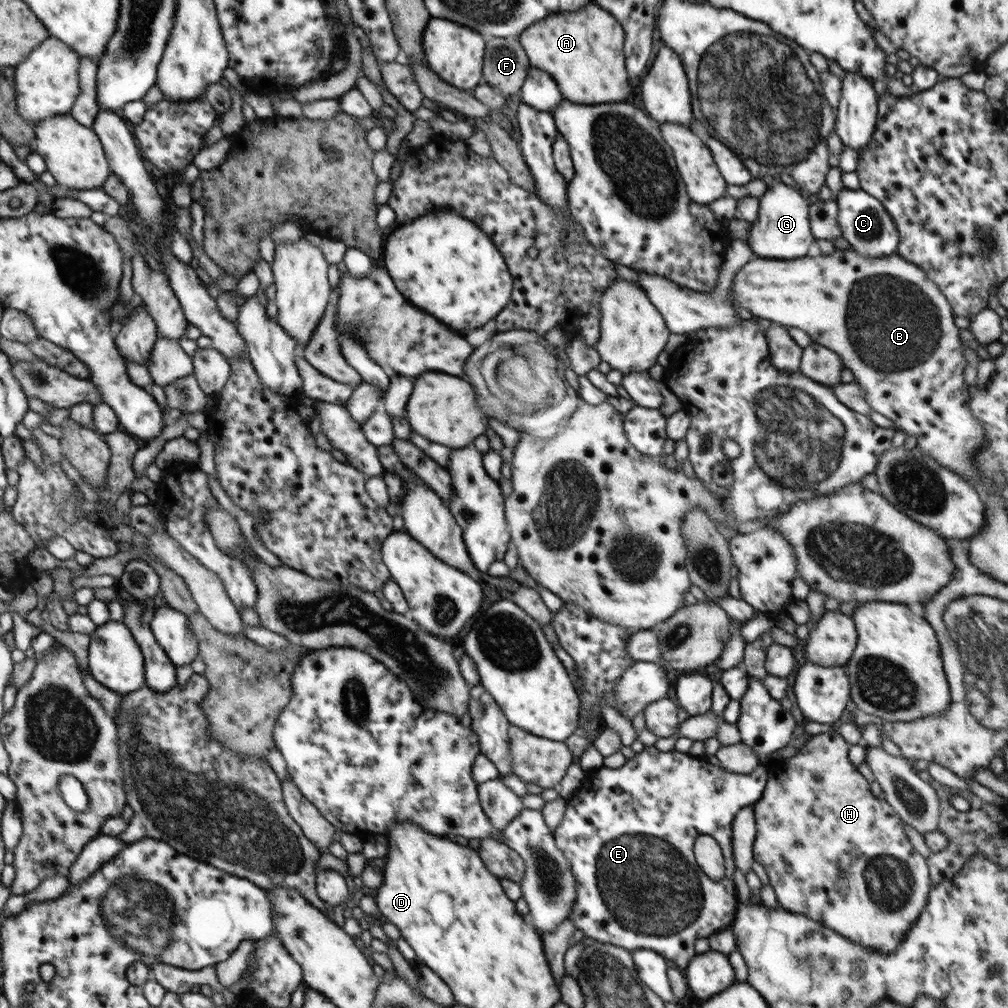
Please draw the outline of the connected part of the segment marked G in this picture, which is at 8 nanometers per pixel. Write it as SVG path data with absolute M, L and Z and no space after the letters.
M777 181L759 198L759 215L749 228L749 247L759 256L788 260L813 252L815 238L809 223L809 203L799 191Z

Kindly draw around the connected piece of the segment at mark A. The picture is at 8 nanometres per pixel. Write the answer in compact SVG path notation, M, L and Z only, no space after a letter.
M596 2L573 12L553 12L529 26L519 40L529 64L551 74L567 101L590 105L632 100L634 94L623 53L624 29Z

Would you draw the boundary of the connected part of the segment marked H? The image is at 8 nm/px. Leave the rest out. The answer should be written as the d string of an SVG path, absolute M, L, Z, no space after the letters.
M820 733L812 735L803 747L793 757L783 761L783 776L780 779L782 788L770 788L770 778L768 779L768 788L764 789L759 799L753 804L756 823L756 838L753 842L753 860L757 860L764 866L768 877L769 886L775 892L779 907L790 912L799 913L812 920L818 920L828 929L832 928L834 932L840 932L840 936L862 944L868 951L874 952L892 952L898 949L900 943L906 938L910 926L917 921L918 916L925 910L928 896L931 890L931 879L929 876L929 865L927 859L922 857L914 846L910 843L908 836L904 833L904 825L901 824L901 818L895 813L895 810L885 801L872 795L870 783L858 771L850 759L848 759L848 749L851 744L846 742L840 733Z

